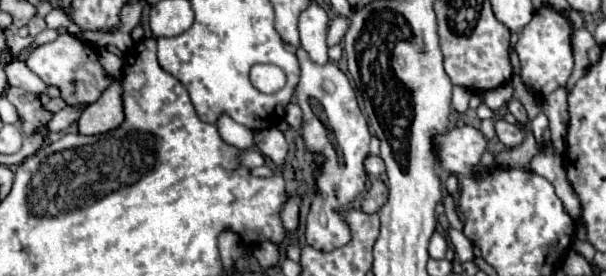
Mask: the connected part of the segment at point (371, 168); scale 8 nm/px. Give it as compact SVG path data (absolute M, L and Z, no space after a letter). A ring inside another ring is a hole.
M370 155L370 157L366 159L366 171L368 171L370 175L382 175L384 169L386 169L386 167L384 167L384 161L382 161L380 157L372 157L372 155Z

